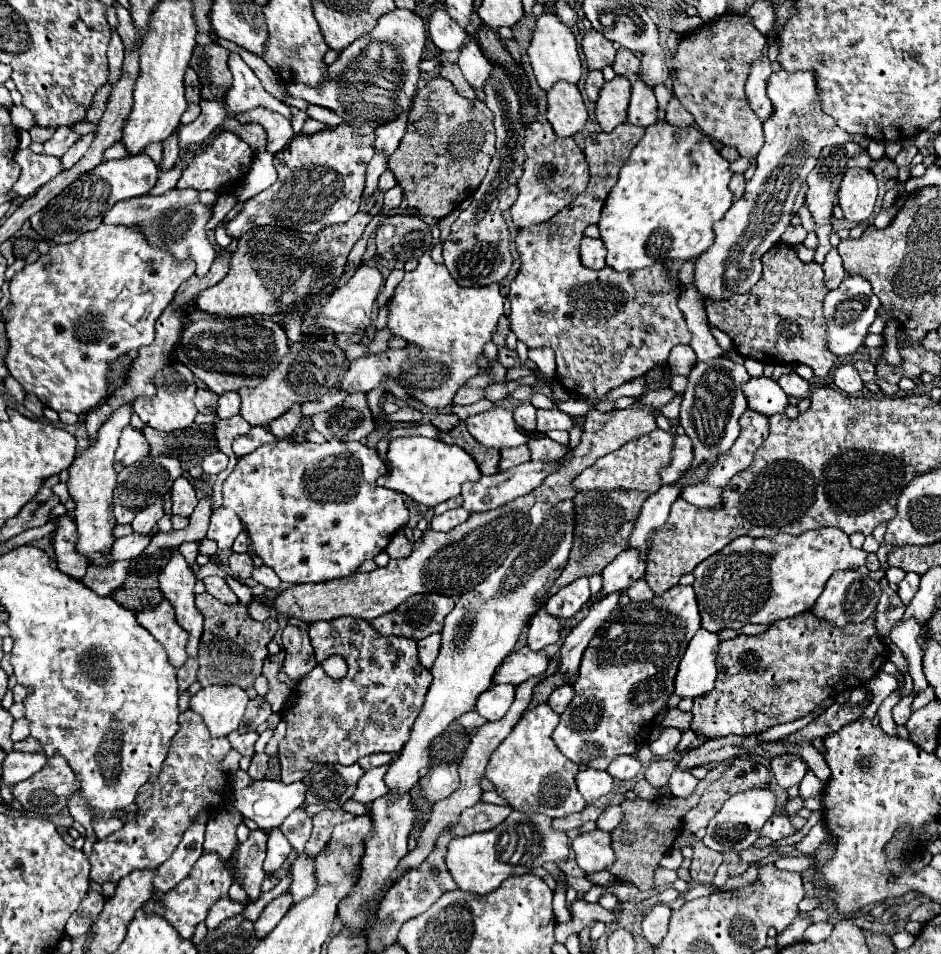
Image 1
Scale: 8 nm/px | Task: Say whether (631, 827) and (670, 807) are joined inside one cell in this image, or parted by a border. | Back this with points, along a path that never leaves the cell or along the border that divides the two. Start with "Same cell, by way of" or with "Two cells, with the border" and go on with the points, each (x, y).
Same cell, by way of (650, 818)

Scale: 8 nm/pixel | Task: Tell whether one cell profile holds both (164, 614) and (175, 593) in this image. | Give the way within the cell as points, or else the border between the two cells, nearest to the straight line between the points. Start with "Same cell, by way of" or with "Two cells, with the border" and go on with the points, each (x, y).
Two cells, with the border (164, 599), (167, 599), (173, 605), (173, 608), (175, 609), (175, 616), (177, 622), (179, 622), (179, 624), (188, 632), (187, 652), (189, 658)

